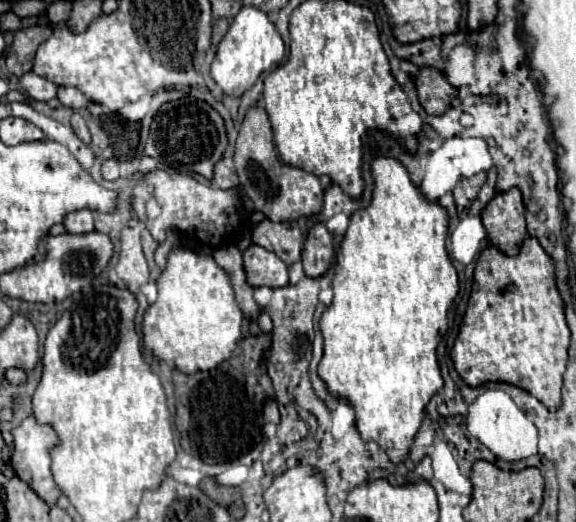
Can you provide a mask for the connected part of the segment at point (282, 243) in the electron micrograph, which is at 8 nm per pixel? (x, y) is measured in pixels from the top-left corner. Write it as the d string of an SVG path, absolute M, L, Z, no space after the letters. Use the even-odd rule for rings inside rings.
M264 219L252 229L252 243L276 253L286 265L300 261L302 233L296 223L272 223Z

